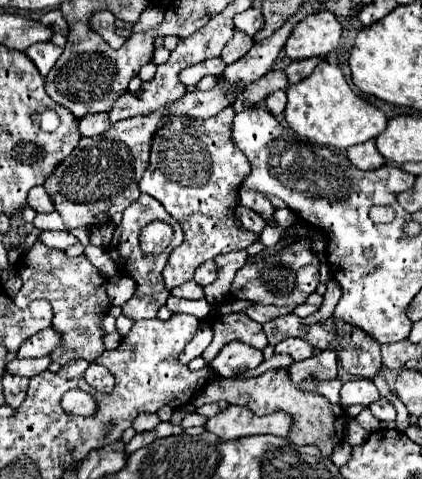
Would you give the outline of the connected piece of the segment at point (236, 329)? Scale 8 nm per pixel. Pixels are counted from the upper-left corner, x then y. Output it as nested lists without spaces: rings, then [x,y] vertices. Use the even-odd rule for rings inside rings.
[[[231,313],[223,315],[213,323],[213,341],[211,345],[203,351],[203,359],[211,359],[217,355],[217,351],[231,343],[231,341],[241,341],[247,343],[255,349],[265,349],[267,347],[267,337],[263,333],[263,327],[249,319],[245,313]]]

